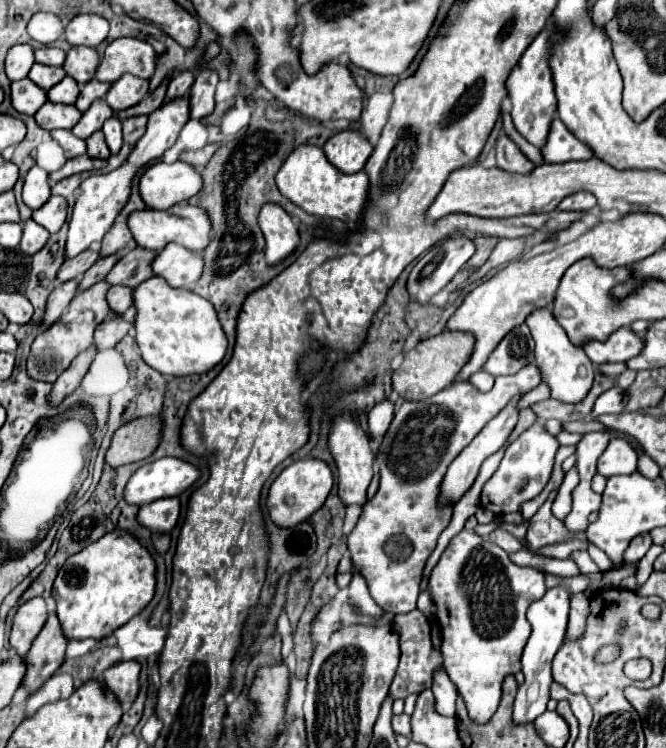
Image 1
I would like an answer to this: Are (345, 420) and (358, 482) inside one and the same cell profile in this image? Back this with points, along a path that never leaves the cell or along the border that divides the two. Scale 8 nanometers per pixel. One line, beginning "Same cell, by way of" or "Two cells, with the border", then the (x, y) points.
Same cell, by way of (352, 461)

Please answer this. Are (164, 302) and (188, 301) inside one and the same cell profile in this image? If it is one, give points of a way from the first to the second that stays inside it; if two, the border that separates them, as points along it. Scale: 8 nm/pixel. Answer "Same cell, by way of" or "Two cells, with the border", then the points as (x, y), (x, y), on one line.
Same cell, by way of (176, 305)

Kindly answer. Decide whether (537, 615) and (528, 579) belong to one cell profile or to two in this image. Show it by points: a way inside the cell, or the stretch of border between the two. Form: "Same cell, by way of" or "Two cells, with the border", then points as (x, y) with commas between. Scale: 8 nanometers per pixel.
Two cells, with the border (521, 672), (521, 658), (524, 647), (532, 634), (532, 626), (527, 618), (527, 610), (534, 601), (544, 597), (547, 589)

